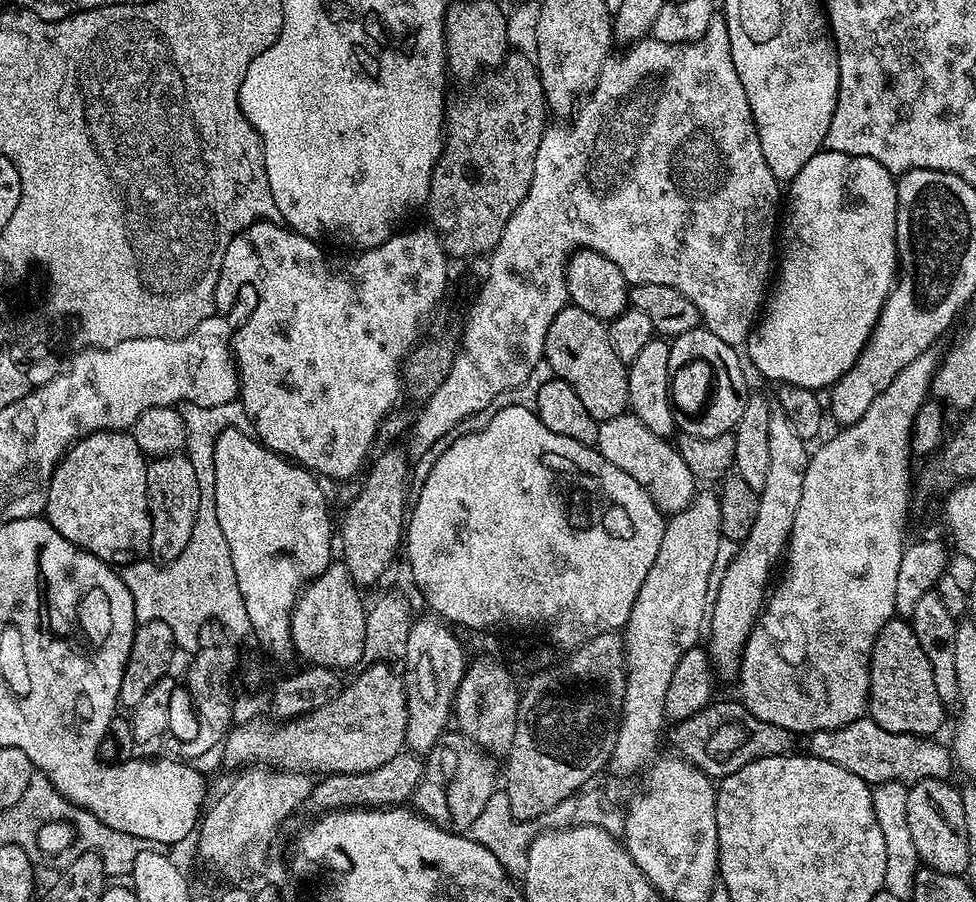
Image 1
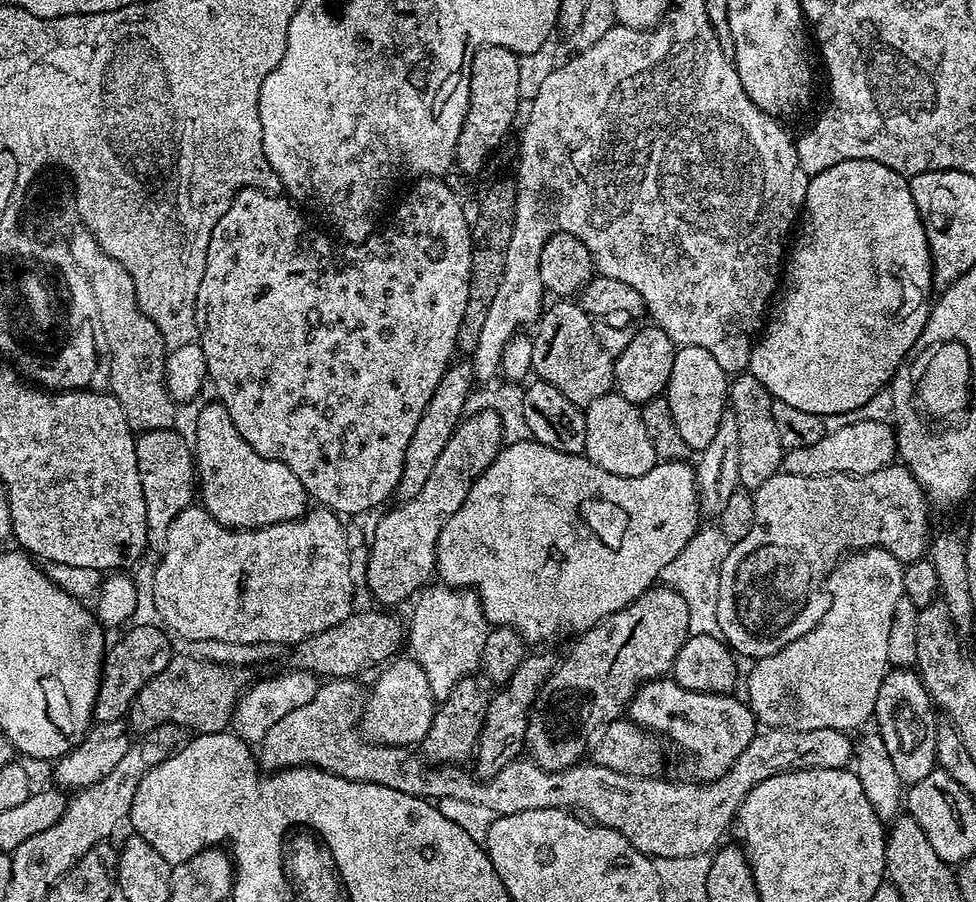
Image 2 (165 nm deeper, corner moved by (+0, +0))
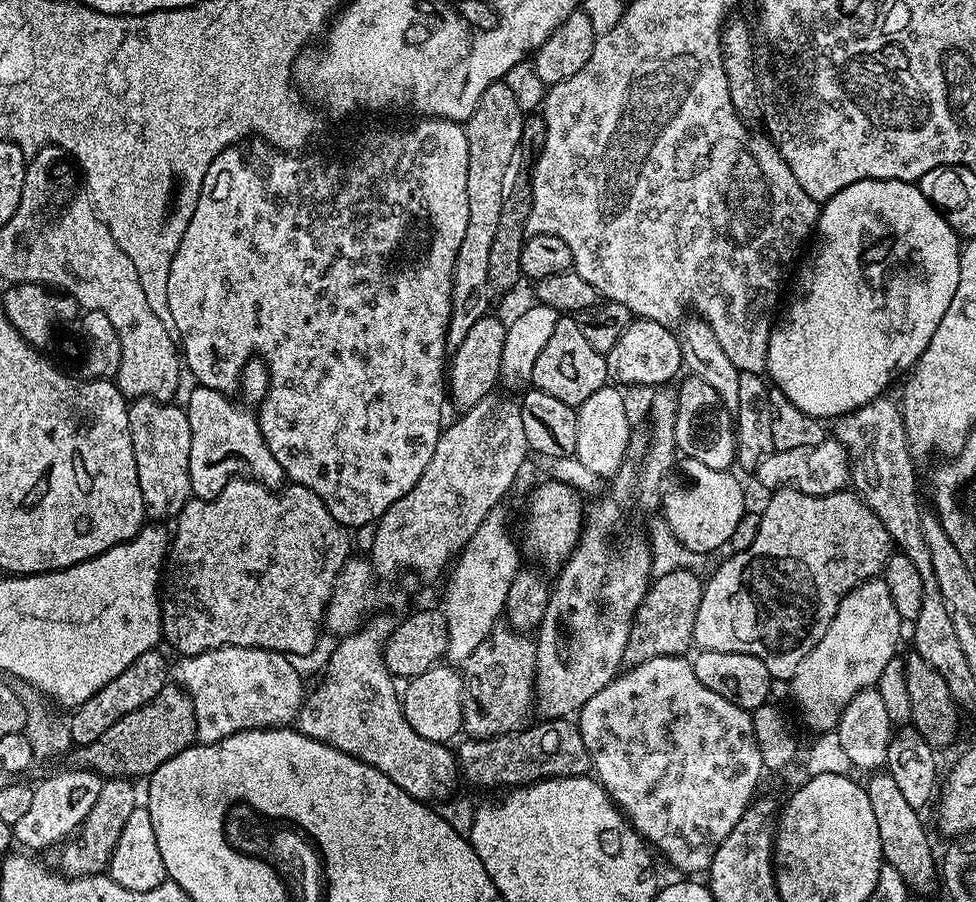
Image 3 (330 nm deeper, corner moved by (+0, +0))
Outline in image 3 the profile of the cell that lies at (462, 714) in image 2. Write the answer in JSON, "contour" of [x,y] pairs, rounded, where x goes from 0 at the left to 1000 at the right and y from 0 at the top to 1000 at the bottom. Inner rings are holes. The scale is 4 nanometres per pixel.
{"contour":[[[508,694],[503,703],[473,736],[475,756],[474,810],[485,820],[497,820],[503,816],[519,816],[532,812],[542,802],[541,788],[547,785],[549,765],[549,712],[544,704],[530,701],[519,694]]]}

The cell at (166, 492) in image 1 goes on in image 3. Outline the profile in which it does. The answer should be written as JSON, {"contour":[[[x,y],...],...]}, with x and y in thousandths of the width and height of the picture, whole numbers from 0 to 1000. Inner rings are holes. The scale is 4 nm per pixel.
{"contour":[[[149,439],[135,443],[131,450],[133,481],[137,494],[137,512],[141,521],[141,539],[145,543],[148,571],[156,579],[176,579],[198,553],[195,539],[195,463],[192,456],[179,446],[155,443]]]}

